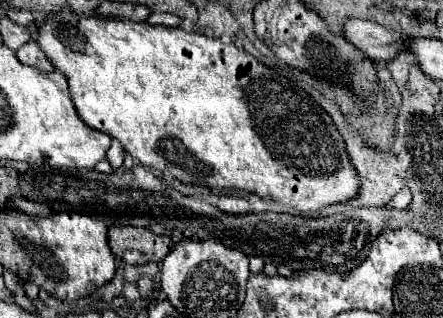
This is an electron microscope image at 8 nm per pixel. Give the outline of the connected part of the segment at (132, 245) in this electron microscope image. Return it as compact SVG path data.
M111 226L109 228L109 246L113 254L127 264L145 264L163 260L171 248L173 240L169 236L153 234L147 228L135 226Z

